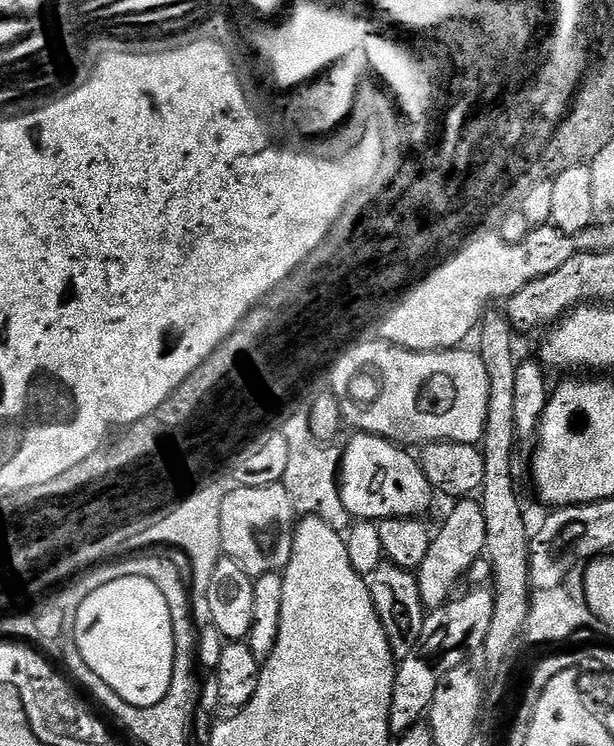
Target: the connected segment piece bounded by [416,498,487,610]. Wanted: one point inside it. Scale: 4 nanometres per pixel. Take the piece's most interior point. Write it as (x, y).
(461, 541)

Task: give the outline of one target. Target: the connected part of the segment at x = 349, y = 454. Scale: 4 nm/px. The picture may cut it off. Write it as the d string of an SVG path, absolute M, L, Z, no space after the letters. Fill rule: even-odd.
M360 432L348 445L343 445L340 461L340 493L346 510L357 521L381 522L397 518L420 518L425 515L423 512L432 504L434 489L426 474L420 469L419 459L408 452L411 451L405 450L387 436L377 436L370 432Z

